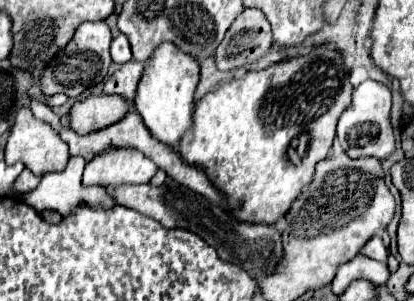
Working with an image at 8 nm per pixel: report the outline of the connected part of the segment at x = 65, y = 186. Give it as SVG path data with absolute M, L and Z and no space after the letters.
M69 158L69 164L59 174L45 174L41 184L23 196L23 202L37 212L55 210L61 216L69 216L83 202L81 174L85 168L83 158Z

